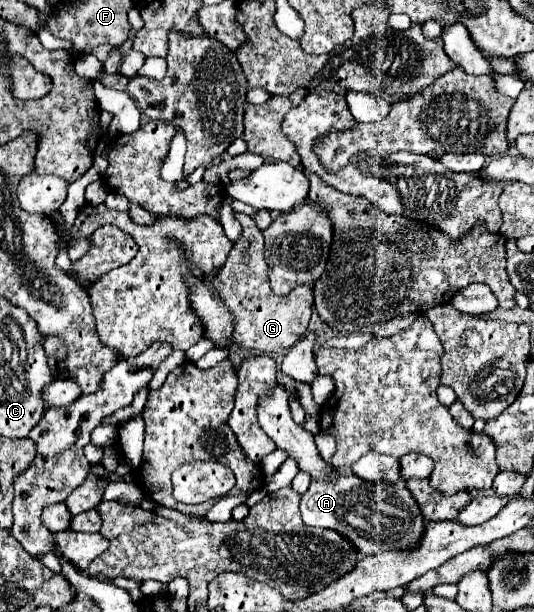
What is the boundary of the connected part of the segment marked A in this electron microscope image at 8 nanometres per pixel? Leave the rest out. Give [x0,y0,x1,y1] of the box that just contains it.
[300,468,426,556]

